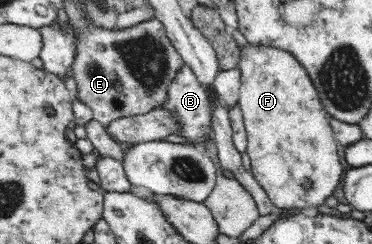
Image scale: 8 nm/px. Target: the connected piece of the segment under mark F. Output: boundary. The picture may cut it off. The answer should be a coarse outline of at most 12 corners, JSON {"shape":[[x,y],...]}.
{"shape":[[246,46],[250,171],[281,211],[344,178],[314,85],[287,52]]}

